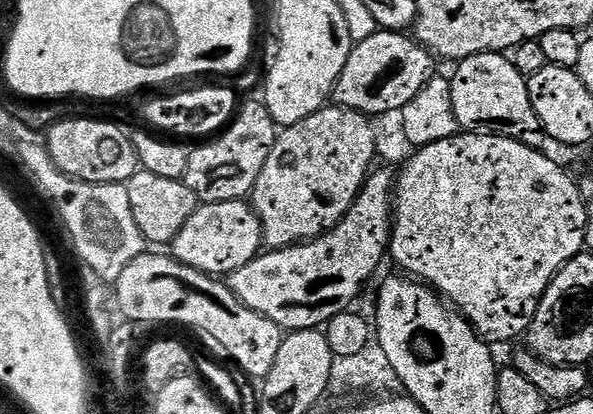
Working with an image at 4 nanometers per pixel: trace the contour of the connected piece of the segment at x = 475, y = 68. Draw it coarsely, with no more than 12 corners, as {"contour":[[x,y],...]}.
{"contour":[[474,54],[450,75],[467,132],[548,141],[510,57]]}

